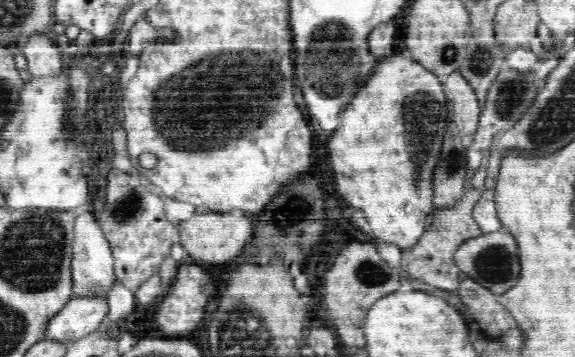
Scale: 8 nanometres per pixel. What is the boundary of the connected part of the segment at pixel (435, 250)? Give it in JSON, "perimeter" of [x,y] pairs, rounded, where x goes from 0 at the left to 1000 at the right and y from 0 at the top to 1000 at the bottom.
{"perimeter":[[[814,518],[803,555],[798,555],[798,563],[786,583],[755,588],[744,605],[744,633],[725,686],[711,695],[710,703],[697,700],[694,751],[701,751],[701,756],[694,756],[694,762],[711,762],[711,773],[722,779],[722,784],[736,784],[750,801],[760,801],[767,812],[795,824],[800,756],[790,731],[790,709],[814,669],[838,661],[842,653],[821,605],[823,583],[826,583],[826,571],[837,549],[838,532]]]}

